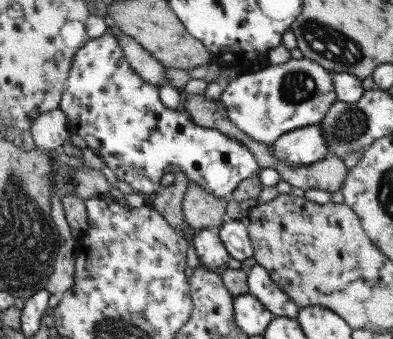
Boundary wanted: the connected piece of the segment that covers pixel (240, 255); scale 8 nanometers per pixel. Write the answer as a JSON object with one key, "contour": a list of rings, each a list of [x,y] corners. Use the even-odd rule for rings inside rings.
{"contour":[[[230,221],[218,230],[228,252],[231,252],[231,258],[242,261],[255,256],[246,221]]]}

